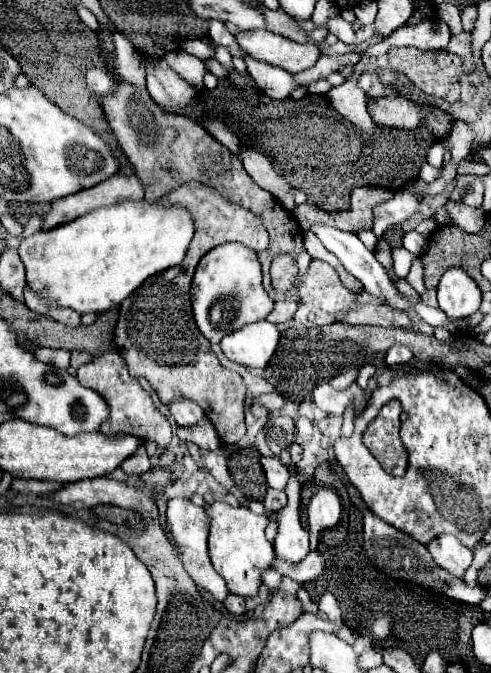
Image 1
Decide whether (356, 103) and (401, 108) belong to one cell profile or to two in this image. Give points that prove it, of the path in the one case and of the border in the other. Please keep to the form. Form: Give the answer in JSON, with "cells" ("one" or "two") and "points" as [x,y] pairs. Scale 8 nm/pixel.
{"cells":"two","points":[[367,98],[368,113],[370,114],[370,117],[374,120],[374,123],[377,123],[377,125]]}

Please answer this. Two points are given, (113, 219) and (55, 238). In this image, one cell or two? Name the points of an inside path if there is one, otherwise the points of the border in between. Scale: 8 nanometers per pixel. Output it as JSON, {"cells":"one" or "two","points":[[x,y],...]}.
{"cells":"one","points":[[85,240]]}

